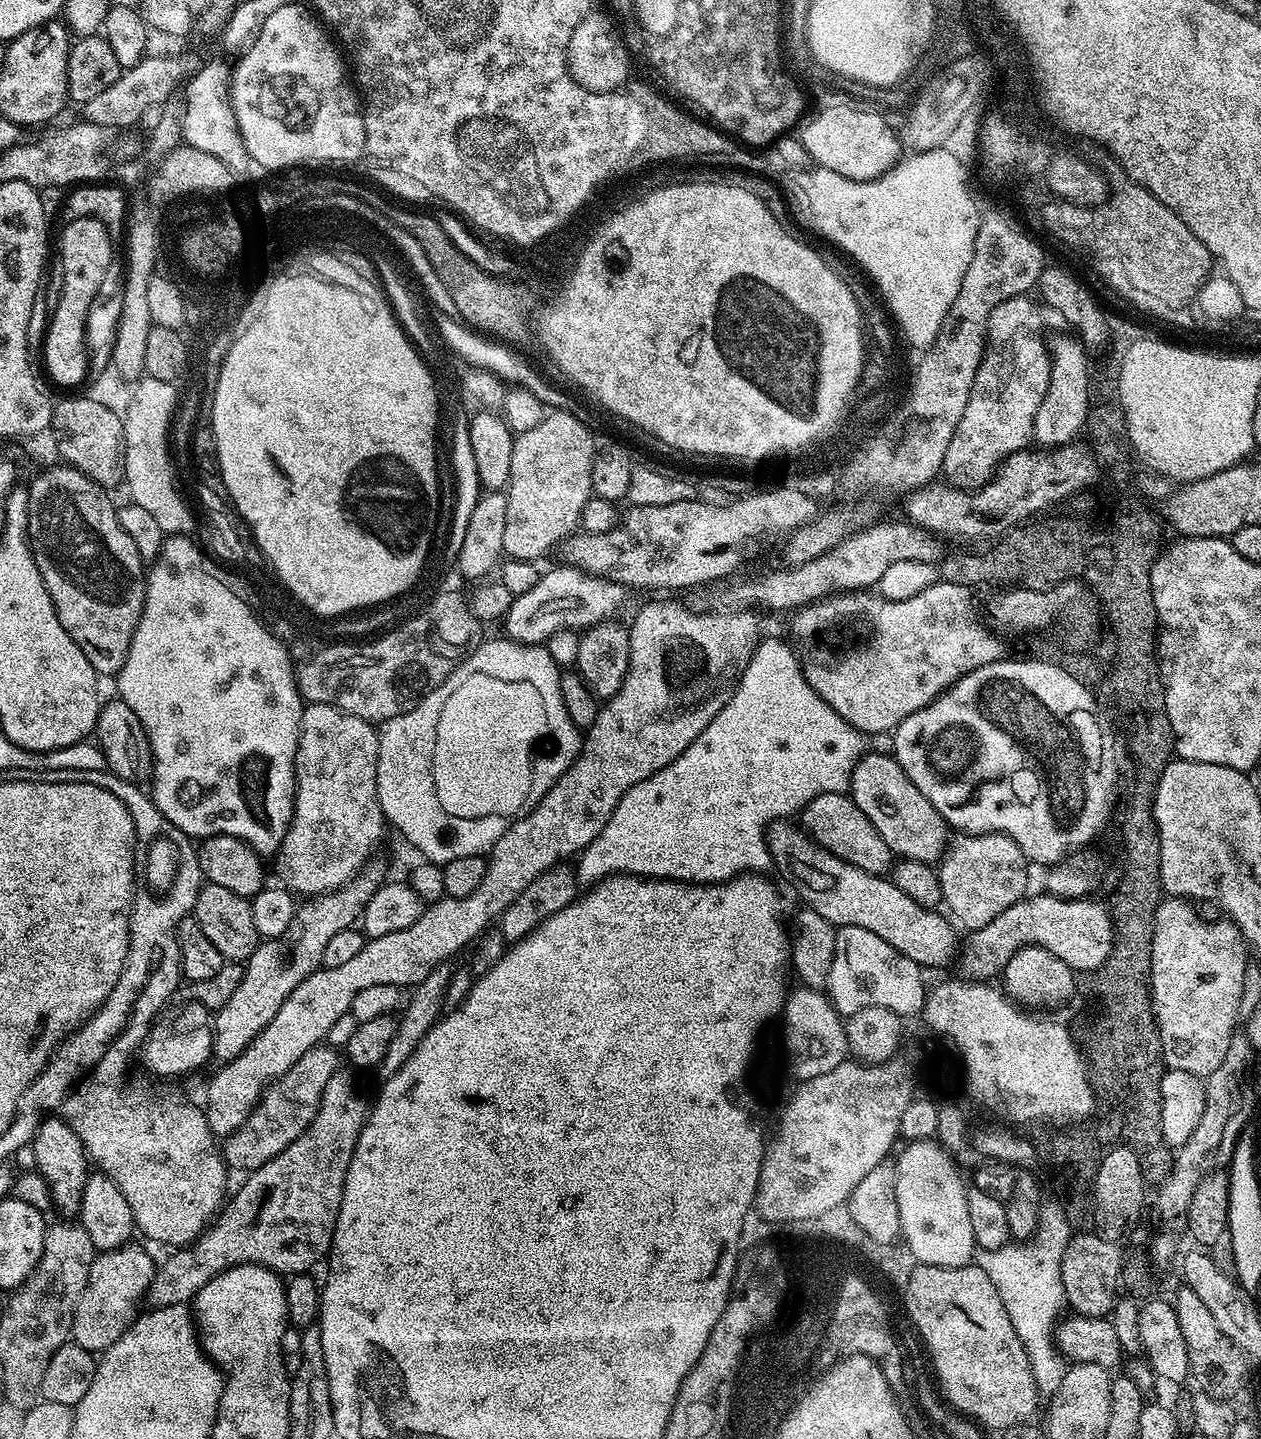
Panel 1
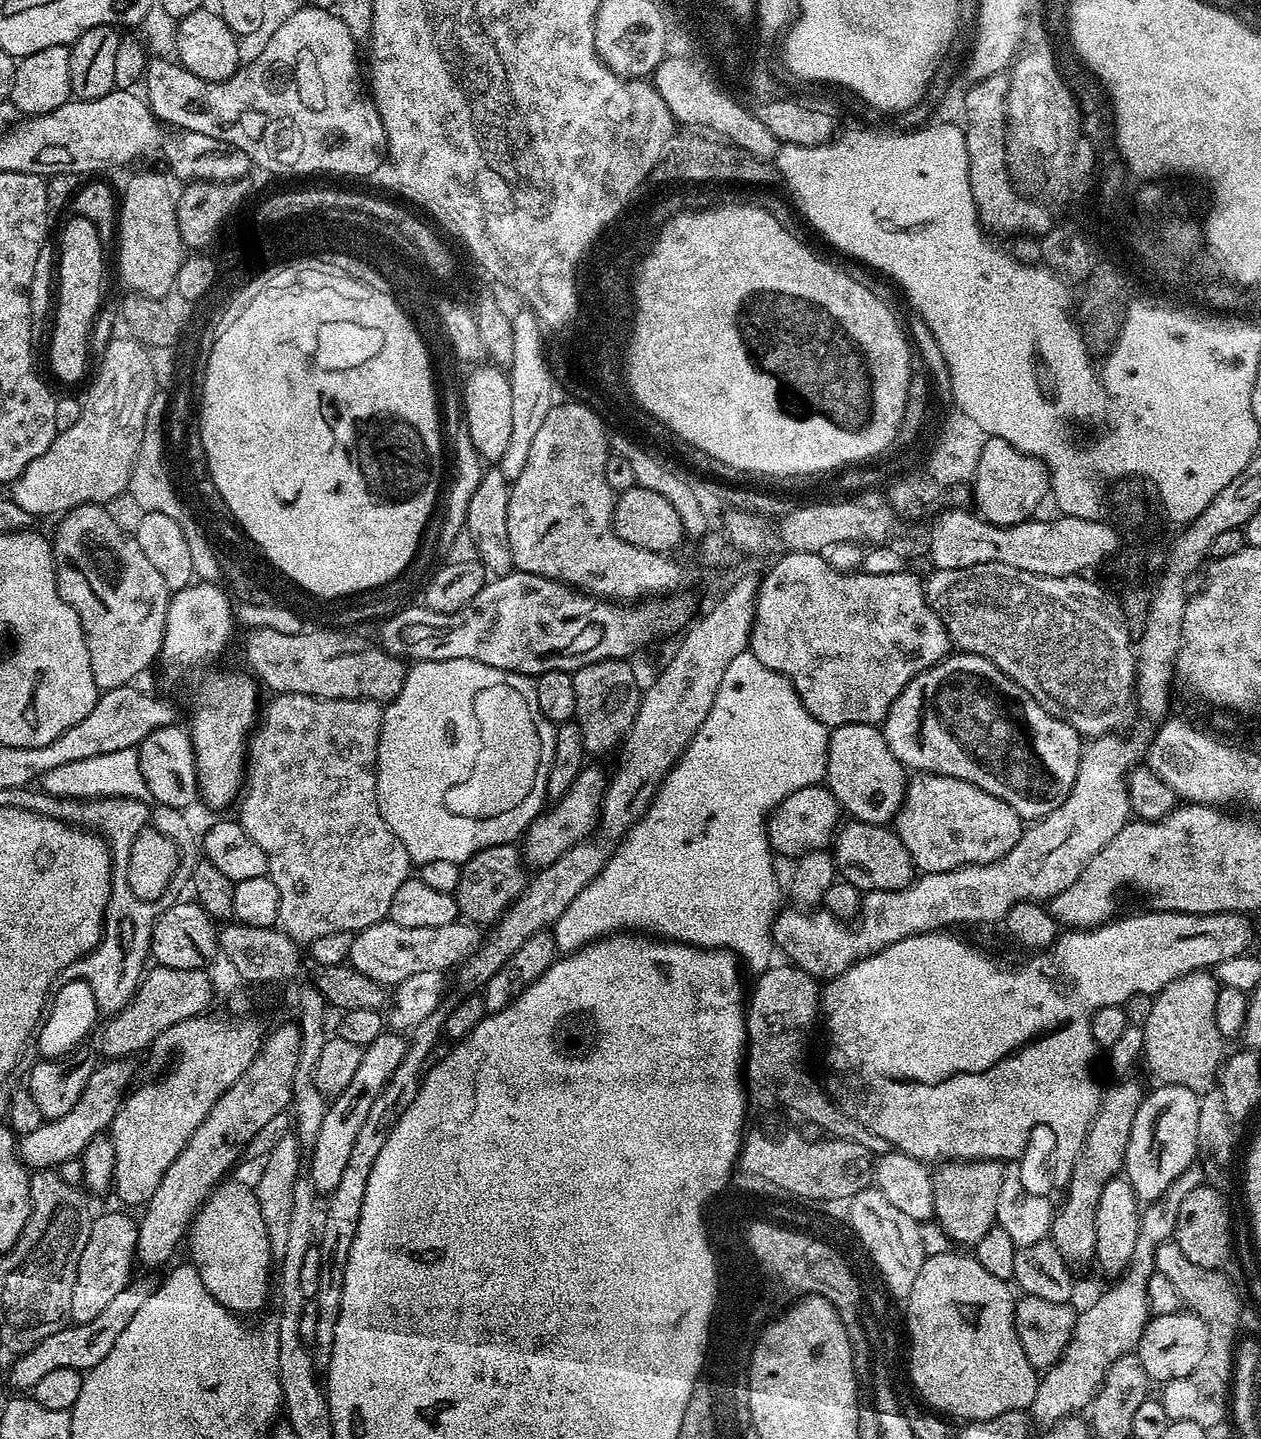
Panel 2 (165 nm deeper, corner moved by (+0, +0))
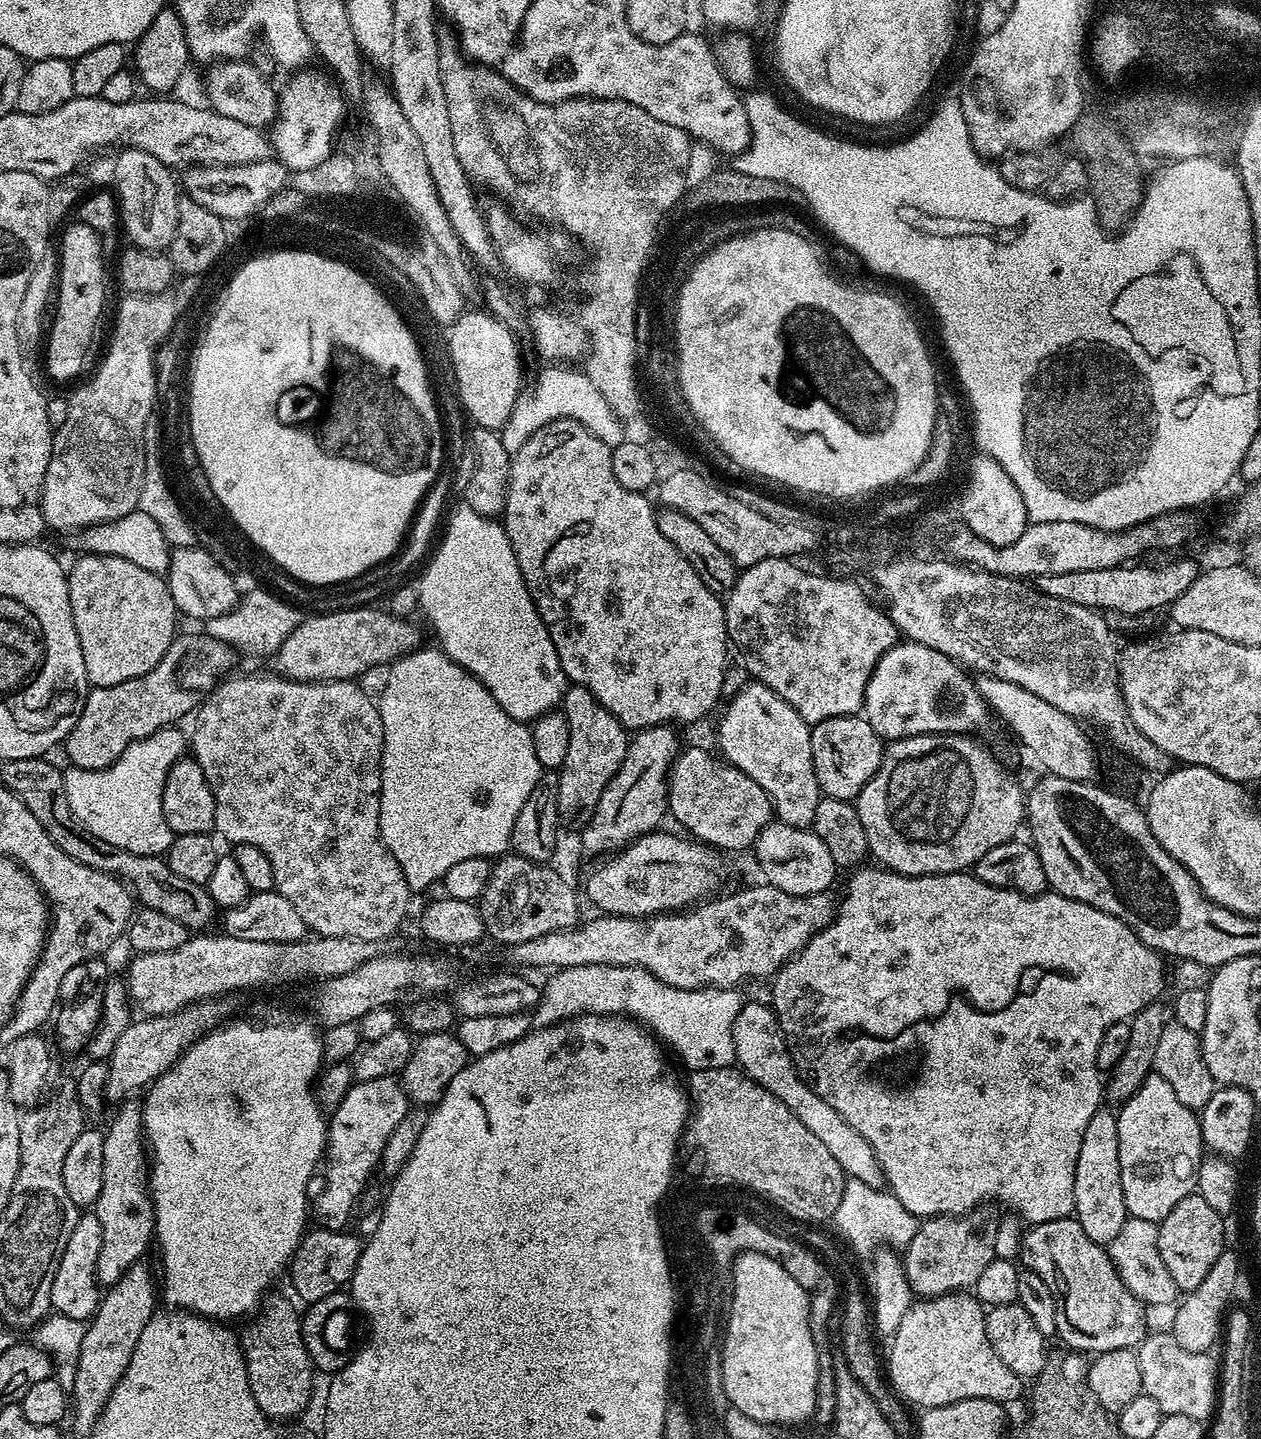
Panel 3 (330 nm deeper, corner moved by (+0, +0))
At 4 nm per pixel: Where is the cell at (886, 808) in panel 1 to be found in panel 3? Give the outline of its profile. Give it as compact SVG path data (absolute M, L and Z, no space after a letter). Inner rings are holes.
M863 715L826 718L811 725L810 746L814 754L814 774L824 796L855 801L856 796L874 778L884 757L885 741L869 726Z

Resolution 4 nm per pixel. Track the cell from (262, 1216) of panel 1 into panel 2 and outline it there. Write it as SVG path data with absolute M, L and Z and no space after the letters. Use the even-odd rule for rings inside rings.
M129 1283L127 1288L122 1290L122 1294L116 1295L98 1314L98 1318L90 1318L90 1322L81 1324L69 1323L58 1334L50 1334L50 1338L44 1338L27 1352L19 1353L12 1364L12 1369L8 1372L8 1380L16 1388L35 1389L36 1383L46 1374L59 1368L73 1368L85 1373L88 1369L98 1366L106 1354L110 1354L110 1346L118 1342L118 1334L130 1326L130 1318L139 1310L148 1298L150 1293L149 1286L144 1284Z

